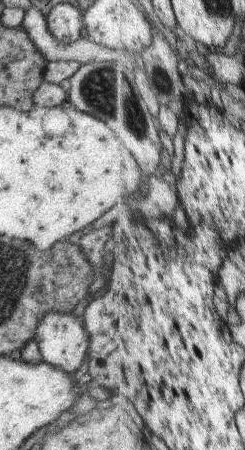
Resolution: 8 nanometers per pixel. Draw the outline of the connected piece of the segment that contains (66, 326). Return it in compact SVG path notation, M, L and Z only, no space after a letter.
M54 310L46 312L35 329L36 343L42 359L73 375L86 359L89 335L82 318Z

